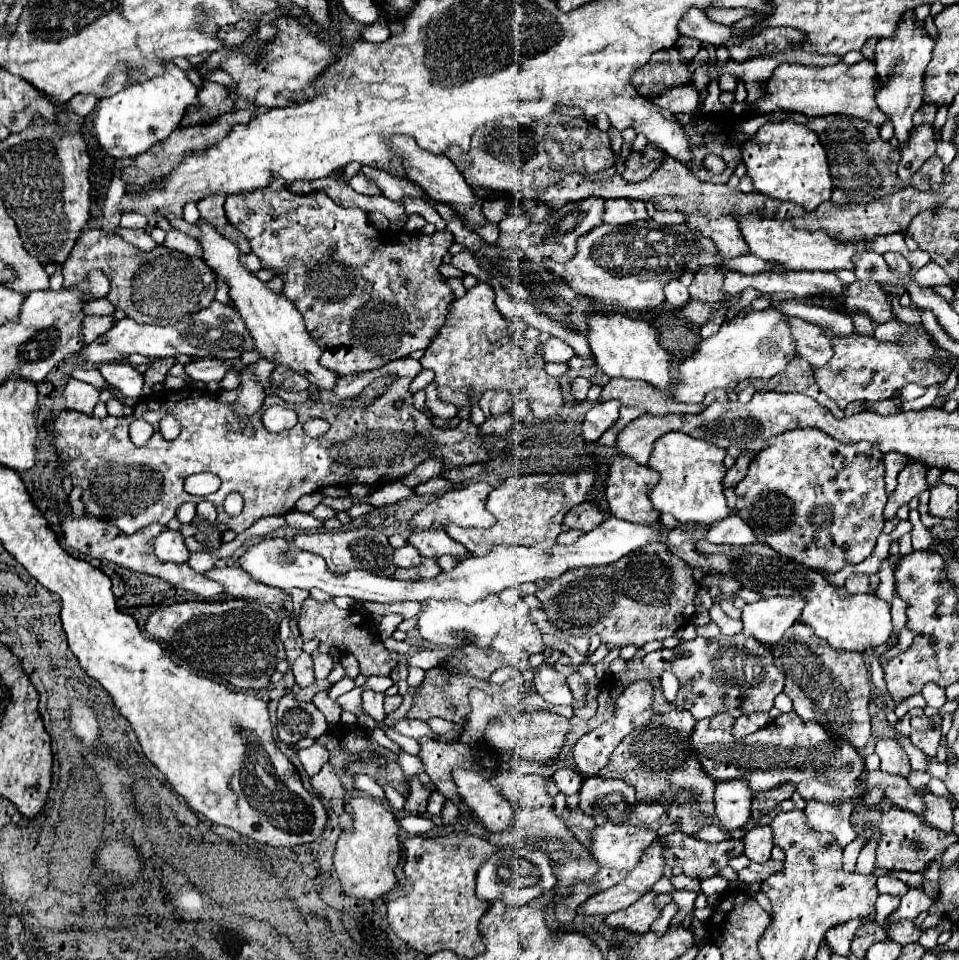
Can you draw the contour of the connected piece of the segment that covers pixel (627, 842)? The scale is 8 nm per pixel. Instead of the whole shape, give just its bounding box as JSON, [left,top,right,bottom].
[588,822,658,870]

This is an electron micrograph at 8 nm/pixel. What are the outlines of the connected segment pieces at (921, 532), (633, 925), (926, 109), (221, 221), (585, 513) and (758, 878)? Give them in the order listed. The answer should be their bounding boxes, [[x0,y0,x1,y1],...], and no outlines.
[[910,510,932,550],[602,892,660,934],[914,104,936,126],[198,196,250,254],[564,502,604,532],[738,859,783,882]]

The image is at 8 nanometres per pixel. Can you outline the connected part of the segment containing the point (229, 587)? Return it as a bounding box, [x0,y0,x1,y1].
[206,566,288,605]

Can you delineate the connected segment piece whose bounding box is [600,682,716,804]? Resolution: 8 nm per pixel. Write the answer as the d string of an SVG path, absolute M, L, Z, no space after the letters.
M660 682L654 684L654 700L658 702L656 704L656 720L650 720L648 726L644 728L636 728L632 730L620 744L618 748L612 752L612 758L610 762L606 764L606 768L600 770L600 776L604 778L620 778L624 780L626 784L634 786L636 788L636 798L638 802L662 802L662 804L668 804L668 802L674 802L674 798L682 792L682 790L688 790L694 794L694 800L698 800L700 804L710 804L714 800L714 780L702 770L702 764L696 760L696 756L692 754L692 746L690 746L690 734L694 732L694 726L696 726L696 720L690 712L686 710L678 710L674 708L664 696L662 696L662 690L660 690Z

